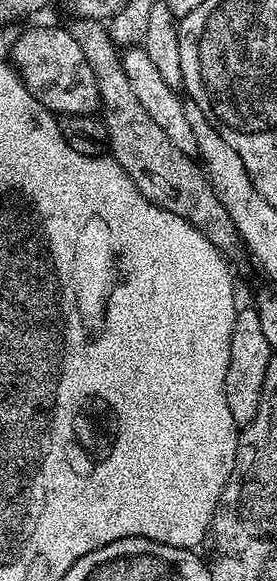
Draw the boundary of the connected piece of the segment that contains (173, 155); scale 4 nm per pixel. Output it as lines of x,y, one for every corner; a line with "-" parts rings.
74,18
69,23
68,29
70,35
79,45
80,50
85,56
92,72
97,76
98,96
100,99
100,108
102,115
102,123
106,127
108,134
108,146
111,157
115,158
126,172
130,179
136,184
137,190
150,203
163,207
166,211
172,212
181,219
188,220
214,247
229,254
240,248
241,237
237,232
232,217
229,216
226,207
220,202
216,192
211,185
204,168
195,160
190,158
186,153
180,152
180,148
172,143
167,135
160,129
160,124
149,116
141,105
140,100
136,97
136,92
132,89
132,84
128,81
121,64
121,57
117,45
111,40
107,27
102,22
97,22
91,18

